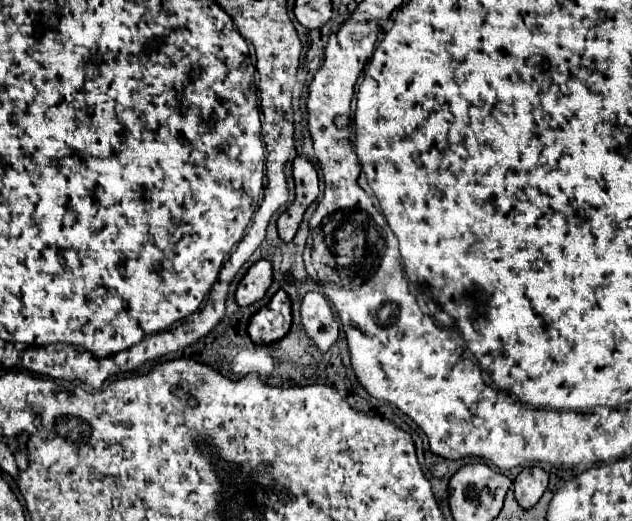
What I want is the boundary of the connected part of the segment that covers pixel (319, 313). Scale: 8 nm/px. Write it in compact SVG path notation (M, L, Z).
M308 292L302 300L302 324L306 334L316 342L316 346L326 352L340 334L340 326L332 314L332 308L324 294Z

